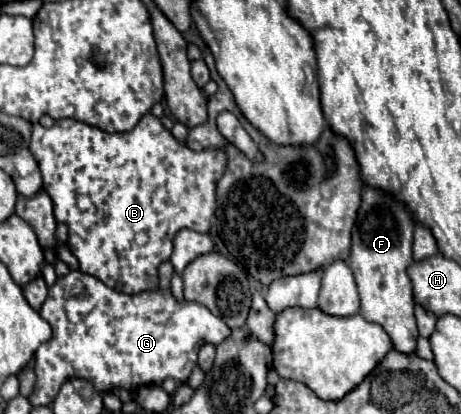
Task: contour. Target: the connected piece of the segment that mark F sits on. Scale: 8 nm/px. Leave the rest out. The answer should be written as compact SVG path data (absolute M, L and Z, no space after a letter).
M365 188L361 208L357 214L357 224L353 230L351 256L347 260L353 270L355 284L361 300L361 316L369 322L381 324L389 334L391 344L401 354L417 352L417 322L413 314L413 290L407 276L407 268L411 266L411 246L413 246L413 220L411 214L393 200L383 190Z

